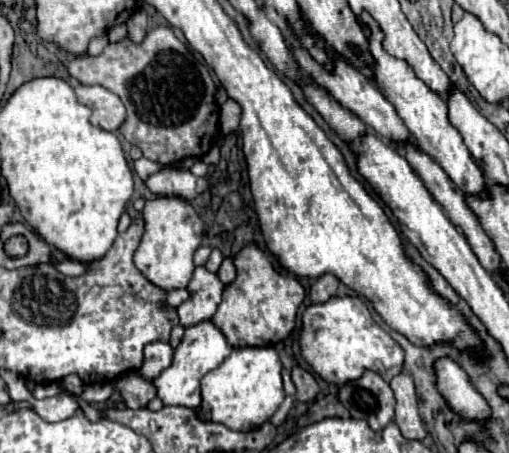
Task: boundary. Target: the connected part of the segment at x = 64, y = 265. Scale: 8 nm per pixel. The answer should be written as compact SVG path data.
M66 260L66 262L60 262L56 264L56 268L66 274L66 276L78 276L82 272L86 272L86 266L82 266L80 262L72 262L72 260Z

